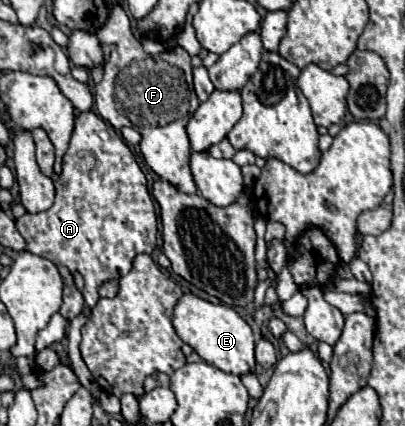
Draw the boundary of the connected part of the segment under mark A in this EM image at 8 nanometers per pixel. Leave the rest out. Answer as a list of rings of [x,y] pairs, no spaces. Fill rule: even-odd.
[[[82,112],[74,120],[74,132],[70,146],[62,158],[62,174],[56,184],[56,200],[50,210],[38,214],[24,214],[16,220],[16,228],[26,240],[26,250],[54,262],[56,266],[66,266],[70,272],[78,270],[86,286],[82,290],[86,308],[70,322],[68,330],[68,356],[72,368],[80,382],[98,396],[100,388],[92,382],[92,376],[80,356],[80,328],[84,326],[88,312],[98,302],[98,288],[102,282],[120,278],[132,268],[132,260],[138,252],[152,254],[156,248],[156,214],[152,196],[148,194],[146,176],[140,170],[134,154],[116,134],[114,126],[104,122],[94,112]],[[82,152],[92,152],[96,158],[96,168],[88,174],[80,174],[78,158]]]

